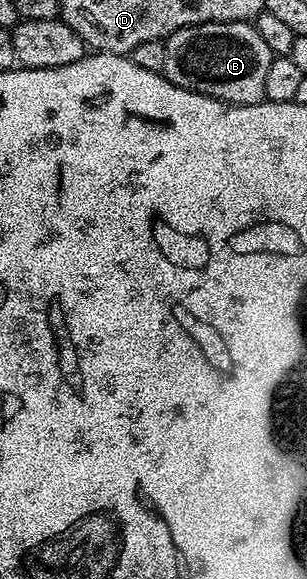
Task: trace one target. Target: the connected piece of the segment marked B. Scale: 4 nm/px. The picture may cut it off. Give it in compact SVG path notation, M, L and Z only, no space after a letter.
M254 22L198 23L177 29L165 40L165 69L169 82L202 95L212 95L224 103L264 102L265 76L273 58Z

